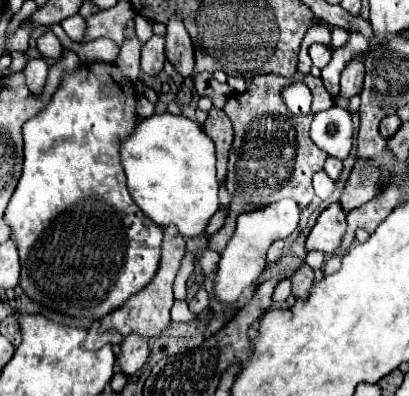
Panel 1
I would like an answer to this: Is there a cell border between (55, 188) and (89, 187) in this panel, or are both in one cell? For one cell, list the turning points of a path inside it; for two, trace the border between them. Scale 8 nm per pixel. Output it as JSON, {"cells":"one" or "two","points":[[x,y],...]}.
{"cells":"one","points":[[56,187],[80,196]]}

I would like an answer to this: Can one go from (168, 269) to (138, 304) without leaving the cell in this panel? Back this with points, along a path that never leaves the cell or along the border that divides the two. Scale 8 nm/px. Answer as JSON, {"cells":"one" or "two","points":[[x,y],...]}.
{"cells":"one","points":[[154,287]]}

